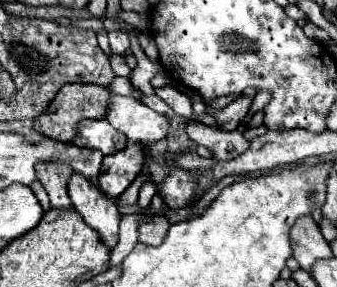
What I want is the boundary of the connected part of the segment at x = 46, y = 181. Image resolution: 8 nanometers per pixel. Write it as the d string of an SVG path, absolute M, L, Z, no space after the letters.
M37 164L37 180L51 198L51 208L71 208L67 196L67 178L73 174L69 164Z

